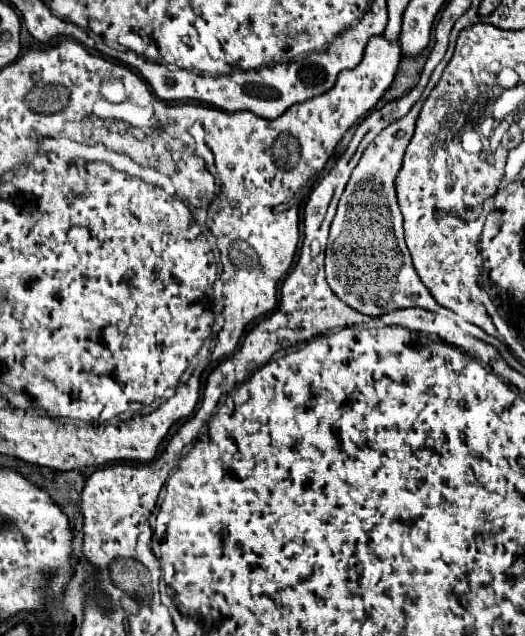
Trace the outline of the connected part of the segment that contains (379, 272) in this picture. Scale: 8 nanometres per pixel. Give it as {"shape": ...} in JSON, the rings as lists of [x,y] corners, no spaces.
{"shape":[[[447,53],[441,65],[433,71],[421,99],[413,105],[413,109],[403,119],[383,129],[375,137],[375,141],[365,149],[339,199],[337,215],[331,223],[327,251],[325,251],[327,283],[341,301],[345,301],[355,311],[371,317],[379,317],[383,313],[395,309],[407,309],[407,307],[421,307],[439,315],[453,317],[453,311],[441,307],[417,277],[417,271],[413,267],[411,255],[405,245],[403,215],[399,211],[397,193],[395,193],[395,179],[403,167],[403,155],[413,137],[415,121],[419,117],[421,105],[431,93],[431,89],[437,85],[437,81],[441,79],[441,73],[449,57],[451,53]]]}

